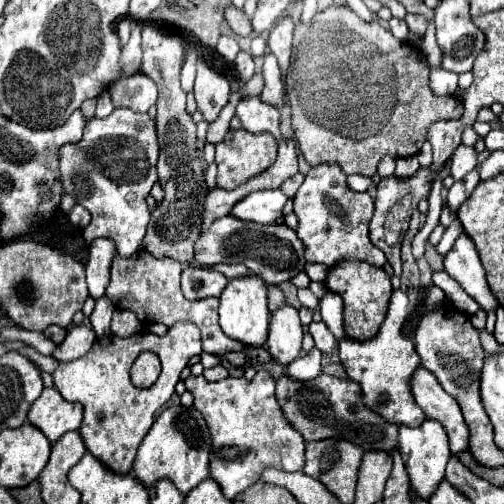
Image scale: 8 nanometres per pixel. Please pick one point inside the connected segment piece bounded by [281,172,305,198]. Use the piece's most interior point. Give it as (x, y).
(291, 185)

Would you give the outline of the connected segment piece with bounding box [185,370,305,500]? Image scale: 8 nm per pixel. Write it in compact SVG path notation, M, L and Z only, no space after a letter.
M259 370L253 380L227 376L219 382L207 382L203 376L189 376L187 390L193 394L193 408L199 410L209 426L213 448L209 454L209 474L221 486L225 498L233 500L261 478L265 468L297 472L305 466L305 440L287 424L275 396L271 372Z

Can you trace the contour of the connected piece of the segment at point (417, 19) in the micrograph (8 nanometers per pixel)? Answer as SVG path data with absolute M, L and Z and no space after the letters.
M407 14L405 22L407 22L409 30L417 32L417 34L423 34L427 30L427 24L429 24L429 20L425 16L421 16L421 14Z

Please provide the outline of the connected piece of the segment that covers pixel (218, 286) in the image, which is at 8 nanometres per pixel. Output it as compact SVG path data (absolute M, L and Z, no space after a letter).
M187 266L181 276L181 290L187 300L203 300L209 296L219 296L227 286L227 278L209 268Z

